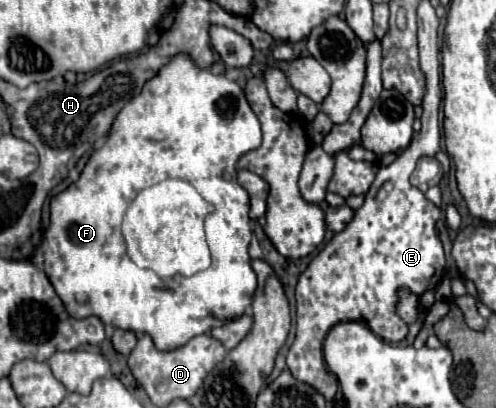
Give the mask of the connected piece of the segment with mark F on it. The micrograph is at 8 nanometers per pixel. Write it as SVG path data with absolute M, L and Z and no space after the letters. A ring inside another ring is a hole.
M181 52L173 56L171 62L161 66L161 70L149 82L145 82L141 94L121 108L109 130L107 142L101 150L91 154L81 178L51 200L51 224L44 232L41 246L31 258L33 264L45 270L47 278L57 290L57 296L65 302L69 316L77 320L97 316L103 320L103 324L151 334L159 350L175 350L185 346L193 336L205 334L227 320L239 318L251 304L257 288L257 278L251 270L251 258L247 254L251 242L249 194L237 182L235 168L243 154L261 146L261 126L245 98L243 88L235 80L229 80L225 72L213 70L217 68L201 68L189 54ZM165 178L181 178L191 182L193 188L217 210L205 222L213 264L191 278L177 276L173 280L173 288L171 282L161 282L157 286L157 276L153 272L137 268L137 264L125 252L125 242L119 230L121 218L127 210L125 204L131 202L139 190Z

